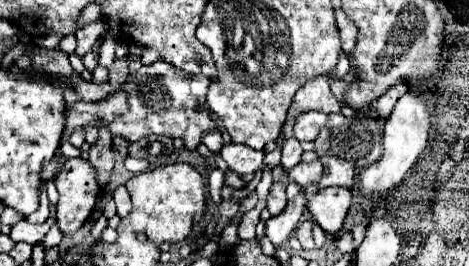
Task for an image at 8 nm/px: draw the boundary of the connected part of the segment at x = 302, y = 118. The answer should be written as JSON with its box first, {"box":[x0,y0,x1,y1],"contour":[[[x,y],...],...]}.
{"box":[293,111,327,141],"contour":[[[321,111],[301,113],[295,119],[295,125],[293,125],[295,139],[299,139],[299,141],[315,141],[315,137],[319,135],[319,129],[325,125],[325,121],[327,121],[327,115],[321,113]]]}

